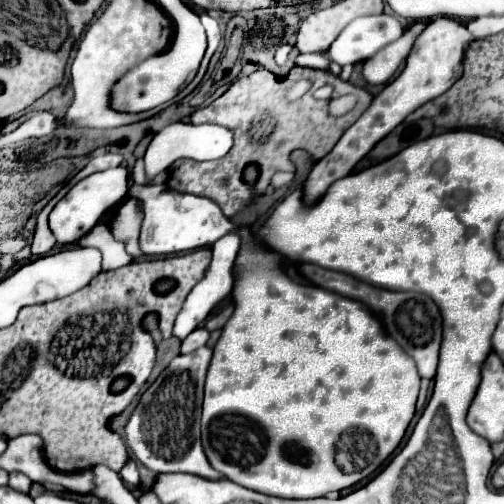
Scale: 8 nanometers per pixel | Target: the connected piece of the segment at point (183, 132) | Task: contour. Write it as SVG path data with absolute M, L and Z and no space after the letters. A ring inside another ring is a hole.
M170 123L150 141L144 163L146 163L146 179L148 183L162 171L166 171L176 159L194 159L194 161L216 161L222 159L232 149L232 131L222 125L192 125L192 123Z

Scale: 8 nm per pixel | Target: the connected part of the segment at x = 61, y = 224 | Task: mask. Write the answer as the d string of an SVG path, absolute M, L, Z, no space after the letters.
M114 167L100 173L92 173L90 177L78 181L64 199L56 203L56 207L50 213L50 231L54 233L56 241L60 245L76 243L80 237L84 237L98 219L114 205L118 205L128 195L128 169L126 167Z

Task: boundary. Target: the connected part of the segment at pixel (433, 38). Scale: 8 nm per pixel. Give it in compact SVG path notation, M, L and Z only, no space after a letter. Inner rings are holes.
M436 17L428 23L426 31L416 39L404 71L388 83L370 103L370 107L360 115L360 119L342 135L342 139L336 143L336 147L320 159L306 183L304 183L304 201L310 205L318 197L324 195L324 191L330 187L330 183L342 179L344 175L350 175L350 171L356 167L356 163L388 133L392 133L412 111L416 111L420 105L436 99L438 95L446 93L454 85L454 69L458 65L458 77L462 75L462 59L464 59L464 47L466 43L474 41L474 35L456 19L450 17Z

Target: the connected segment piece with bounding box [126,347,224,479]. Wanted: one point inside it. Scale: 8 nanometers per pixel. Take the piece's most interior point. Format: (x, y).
(164, 431)

